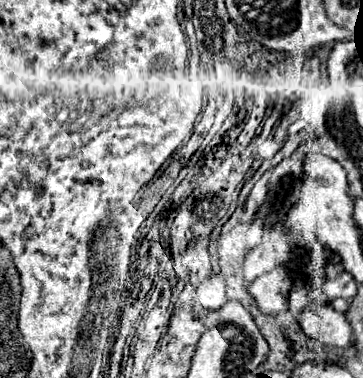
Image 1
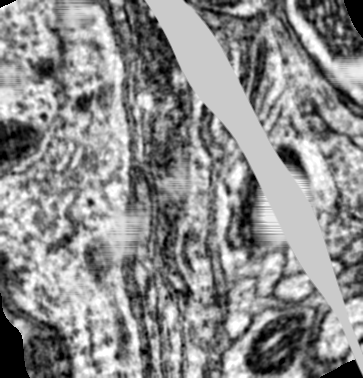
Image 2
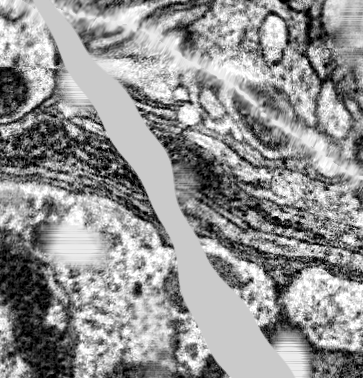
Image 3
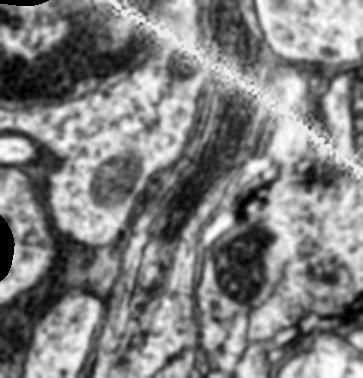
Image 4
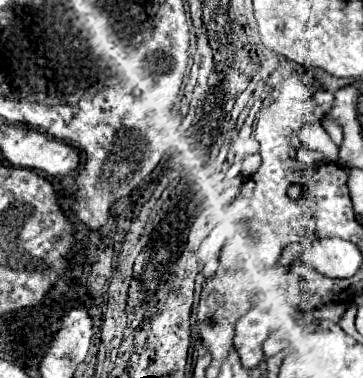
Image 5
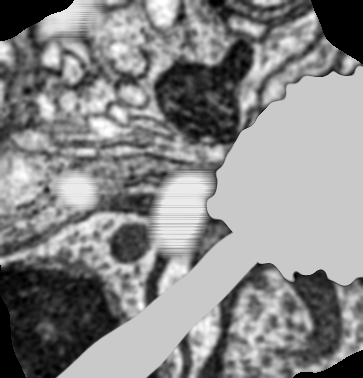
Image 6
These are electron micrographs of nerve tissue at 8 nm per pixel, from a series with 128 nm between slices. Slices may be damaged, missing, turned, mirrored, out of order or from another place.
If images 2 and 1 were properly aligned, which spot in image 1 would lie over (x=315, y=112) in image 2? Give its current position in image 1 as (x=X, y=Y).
(x=327, y=160)

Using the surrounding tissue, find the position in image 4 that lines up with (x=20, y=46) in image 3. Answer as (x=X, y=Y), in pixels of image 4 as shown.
(x=329, y=23)

